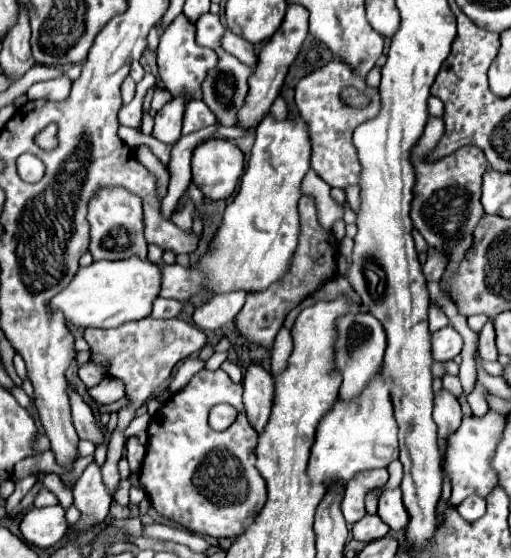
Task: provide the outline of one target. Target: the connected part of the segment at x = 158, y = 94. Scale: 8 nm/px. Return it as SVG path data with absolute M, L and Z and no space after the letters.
M157 88L154 92L152 102L151 102L151 109L155 111L159 111L162 107L171 101L173 96L168 92L168 90L164 88Z

